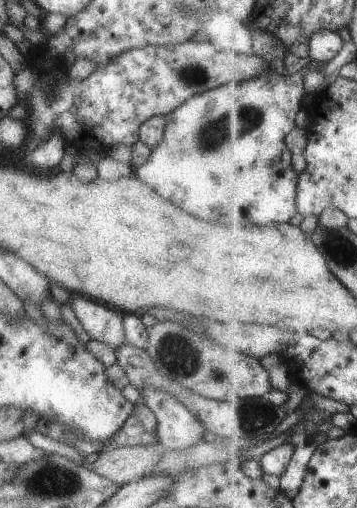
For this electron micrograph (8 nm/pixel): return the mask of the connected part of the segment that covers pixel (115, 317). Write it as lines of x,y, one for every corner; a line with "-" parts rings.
69,293
68,304
90,339
101,341
114,350
126,342
122,312
78,294

